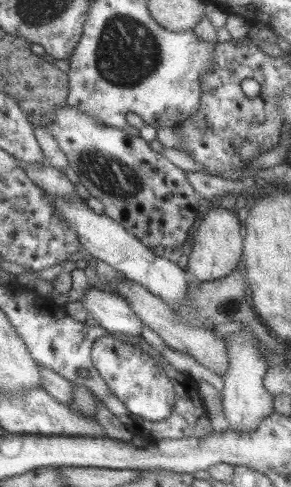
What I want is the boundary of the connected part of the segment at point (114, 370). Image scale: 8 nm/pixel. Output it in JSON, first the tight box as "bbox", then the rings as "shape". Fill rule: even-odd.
{"bbox":[90,335,175,422],"shape":[[[114,335],[100,336],[93,341],[90,356],[111,393],[133,416],[157,422],[173,412],[175,394],[172,381],[166,376],[160,360],[154,360],[137,345],[125,343]]]}

